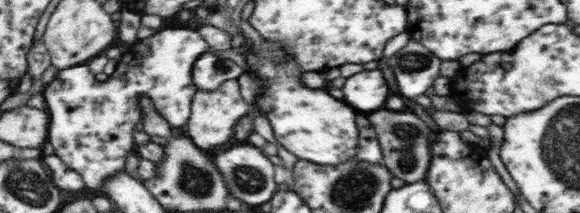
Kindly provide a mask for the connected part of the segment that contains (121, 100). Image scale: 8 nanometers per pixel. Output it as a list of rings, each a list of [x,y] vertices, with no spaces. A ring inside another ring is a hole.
[[[169,28],[131,46],[131,50],[123,56],[123,62],[116,66],[115,72],[105,81],[99,80],[97,74],[93,74],[93,66],[87,64],[60,70],[59,76],[45,86],[42,94],[45,94],[43,98],[51,117],[48,141],[55,147],[57,156],[83,175],[87,191],[99,194],[109,177],[123,171],[127,162],[125,156],[136,152],[137,146],[133,134],[137,124],[143,122],[141,97],[151,97],[157,111],[172,127],[179,128],[188,124],[190,102],[196,90],[195,84],[191,82],[192,64],[208,50],[207,43],[195,30]]]

